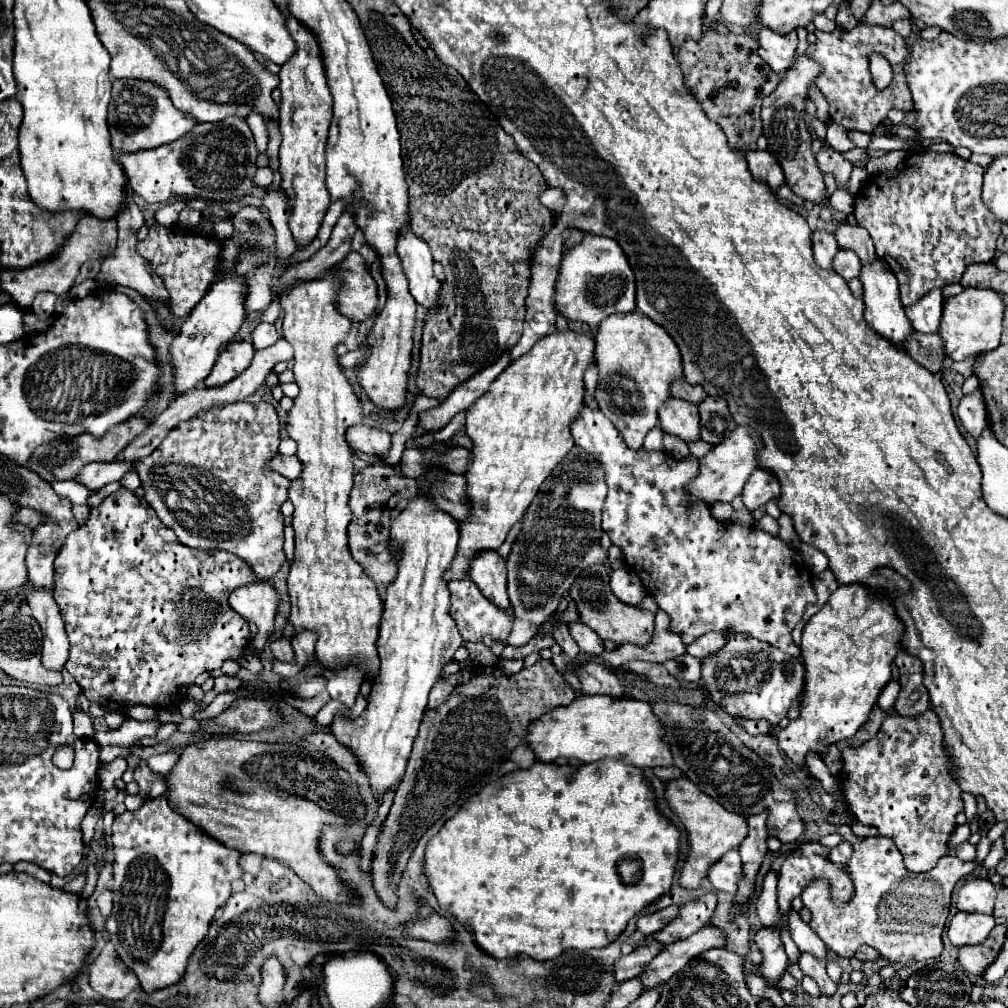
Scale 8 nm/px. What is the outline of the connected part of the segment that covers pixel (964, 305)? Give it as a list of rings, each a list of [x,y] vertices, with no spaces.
[[[964,288],[958,296],[944,298],[944,316],[940,320],[938,334],[944,340],[946,356],[958,360],[994,350],[1000,344],[1002,322],[1004,322],[1002,316],[1004,316],[1004,302],[1000,294],[994,290]]]

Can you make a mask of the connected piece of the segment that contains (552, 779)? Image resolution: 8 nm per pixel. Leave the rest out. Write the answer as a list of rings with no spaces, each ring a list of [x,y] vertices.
[[[610,760],[610,762],[582,764],[571,776],[572,780],[560,778],[560,766],[544,764],[544,762],[534,762],[528,770],[514,770],[502,776],[500,780],[486,784],[482,792],[478,792],[468,802],[464,802],[462,808],[450,820],[446,820],[440,832],[432,836],[426,846],[424,874],[430,882],[434,896],[438,898],[440,908],[456,916],[456,920],[462,922],[474,934],[476,944],[494,958],[510,958],[516,954],[526,954],[534,960],[552,960],[570,948],[590,950],[590,948],[608,946],[620,936],[620,932],[626,928],[630,918],[634,918],[644,906],[648,906],[650,902],[654,902],[656,898],[660,898],[670,890],[678,860],[680,832],[658,812],[654,790],[642,776],[642,770],[636,766],[628,766],[620,760]]]

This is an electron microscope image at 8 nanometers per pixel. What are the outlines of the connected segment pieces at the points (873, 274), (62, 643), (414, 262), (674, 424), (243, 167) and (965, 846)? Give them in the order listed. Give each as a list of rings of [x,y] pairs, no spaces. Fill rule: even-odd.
[[[876,260],[872,264],[862,262],[862,272],[860,272],[860,282],[864,288],[864,320],[868,322],[870,328],[874,328],[880,336],[890,338],[894,346],[902,346],[906,336],[912,332],[912,324],[908,322],[904,314],[904,306],[900,302],[900,292],[898,292],[898,280],[892,274],[892,270],[884,264],[884,260]]]
[[[32,590],[28,596],[32,616],[42,628],[42,664],[48,670],[62,672],[68,660],[68,636],[64,630],[60,608],[50,590]]]
[[[410,230],[400,236],[398,254],[404,272],[410,282],[410,294],[424,308],[440,306],[440,282],[432,272],[432,254],[424,240],[414,236]]]
[[[670,398],[664,406],[660,406],[658,418],[664,432],[684,440],[686,444],[700,438],[700,418],[696,404]]]
[[[230,116],[216,124],[196,124],[188,136],[160,148],[118,154],[118,162],[128,176],[130,188],[146,202],[166,204],[174,196],[198,196],[208,200],[220,198],[260,198],[264,190],[252,184],[256,174],[256,144],[244,118]]]
[[[962,842],[958,848],[956,848],[956,856],[964,862],[972,862],[974,856],[976,856],[976,848],[970,844],[970,842]]]

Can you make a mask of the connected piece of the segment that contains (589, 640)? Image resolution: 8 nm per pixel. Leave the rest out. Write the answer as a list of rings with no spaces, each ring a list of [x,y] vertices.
[[[568,622],[568,626],[570,626],[572,638],[576,640],[576,644],[580,646],[580,652],[584,656],[596,658],[596,656],[600,656],[604,652],[604,642],[586,624],[582,624],[582,622]]]

